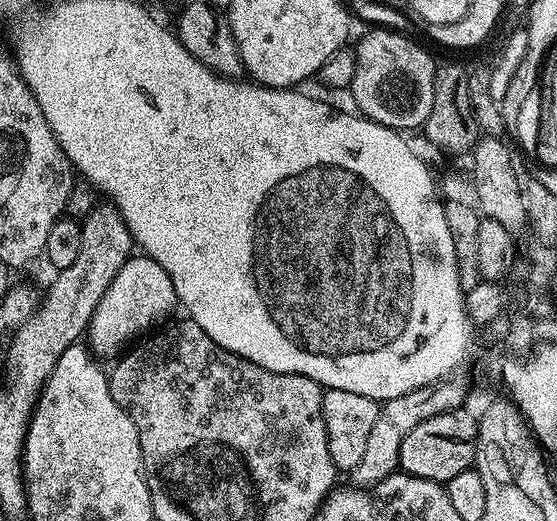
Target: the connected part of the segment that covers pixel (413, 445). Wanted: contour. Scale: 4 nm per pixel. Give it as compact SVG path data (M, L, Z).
M465 407L453 408L450 412L436 414L400 442L400 454L398 455L398 466L401 471L419 476L445 482L456 478L456 474L467 471L475 463L475 444L477 442L479 417L466 412Z

